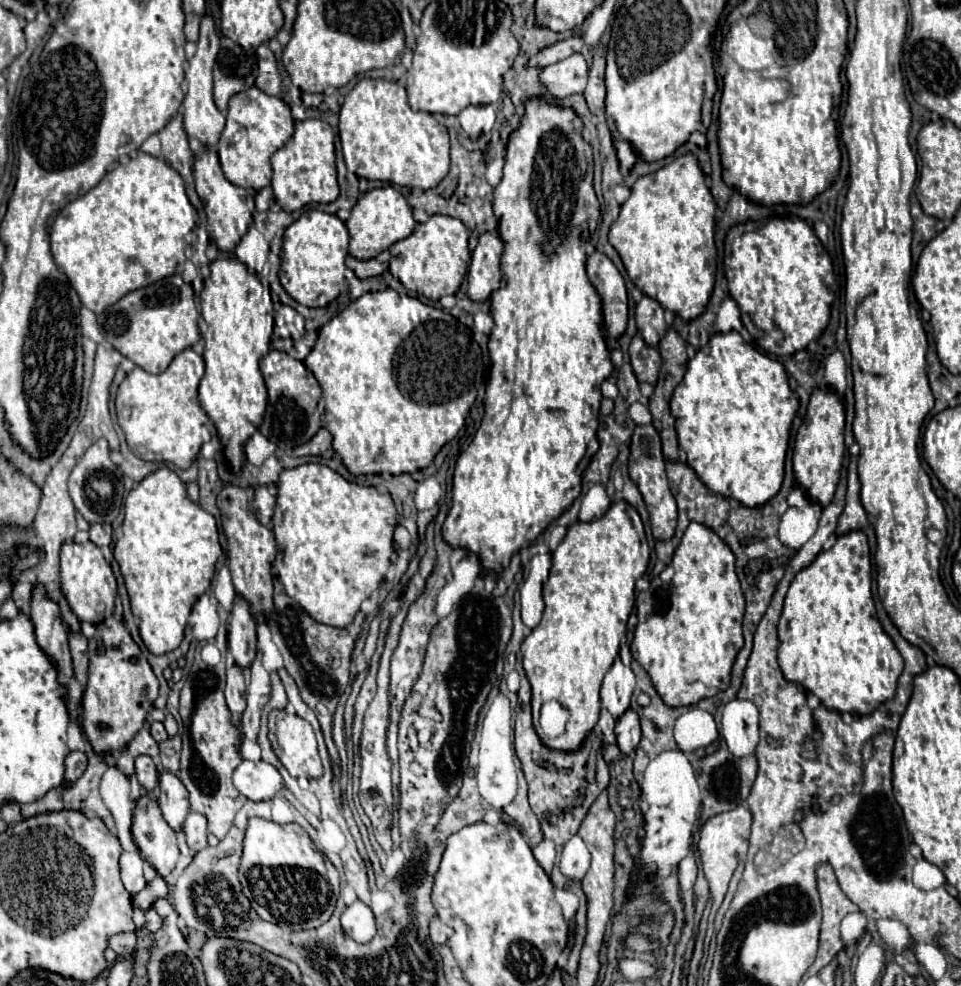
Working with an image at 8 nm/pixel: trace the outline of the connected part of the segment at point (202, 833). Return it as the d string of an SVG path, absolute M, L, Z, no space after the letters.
M189 813L183 825L183 831L187 835L187 845L191 851L199 853L207 847L207 821L199 813Z

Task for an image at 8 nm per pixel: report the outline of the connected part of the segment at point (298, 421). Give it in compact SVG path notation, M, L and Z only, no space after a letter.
M271 349L259 365L269 391L269 403L263 423L257 431L265 435L271 443L275 443L279 449L289 453L291 449L307 443L321 429L321 415L317 409L317 403L321 399L321 387L313 373L307 371L301 361L277 349Z

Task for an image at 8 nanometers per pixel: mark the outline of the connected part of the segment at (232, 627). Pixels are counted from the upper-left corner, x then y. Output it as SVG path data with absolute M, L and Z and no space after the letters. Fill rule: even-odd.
M237 595L229 617L229 647L237 665L249 667L257 653L257 623L249 603Z

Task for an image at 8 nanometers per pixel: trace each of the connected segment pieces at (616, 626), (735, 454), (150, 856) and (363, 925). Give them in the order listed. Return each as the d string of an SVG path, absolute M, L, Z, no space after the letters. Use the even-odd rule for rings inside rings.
M625 501L613 503L597 521L573 523L553 551L551 573L543 585L543 619L521 645L525 675L533 689L533 725L545 747L565 753L577 751L599 721L601 681L619 657L619 643L635 603L635 581L647 565L649 545L641 517ZM551 699L557 699L571 713L567 731L553 739L537 725L541 705Z
M729 331L729 333L715 333L709 343L705 347L701 347L693 359L689 359L687 363L687 373L683 377L683 381L675 387L673 397L671 397L671 413L675 417L675 429L677 429L677 437L679 437L679 445L683 447L683 451L687 453L687 465L697 473L697 477L717 495L725 495L725 497L733 497L737 499L741 505L761 505L761 501L769 501L769 497L775 497L781 481L783 481L783 465L785 465L785 455L787 455L787 445L789 445L789 431L791 431L791 421L795 417L799 409L799 399L797 395L791 391L789 383L787 383L787 371L779 361L769 359L767 355L759 353L751 343L747 343L737 331Z
M147 791L135 801L131 835L141 855L159 871L161 877L167 877L179 859L179 847L175 831L163 819L157 799Z
M355 901L345 909L345 913L341 915L341 927L345 935L349 935L357 943L369 943L377 933L375 917L363 901Z

